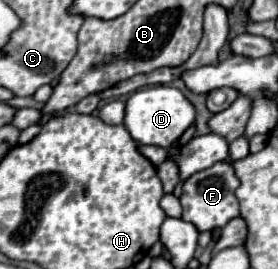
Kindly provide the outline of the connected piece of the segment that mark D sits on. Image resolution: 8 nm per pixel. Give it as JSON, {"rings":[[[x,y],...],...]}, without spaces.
{"rings":[[[153,85],[153,87],[143,87],[129,95],[123,123],[137,143],[157,145],[167,149],[179,141],[185,129],[193,125],[193,121],[195,121],[195,107],[179,89],[167,85]]]}

